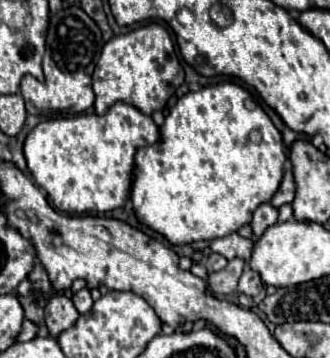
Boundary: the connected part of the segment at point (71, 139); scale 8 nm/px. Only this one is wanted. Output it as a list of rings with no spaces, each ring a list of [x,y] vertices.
[[[116,103],[108,109],[104,117],[96,113],[84,113],[78,117],[60,117],[38,123],[24,141],[24,157],[28,163],[28,171],[38,187],[42,187],[52,205],[58,211],[66,213],[86,213],[86,211],[114,211],[124,207],[130,199],[130,189],[134,181],[134,155],[140,147],[148,147],[160,141],[160,127],[152,121],[152,117],[140,113],[140,109],[128,103]]]

